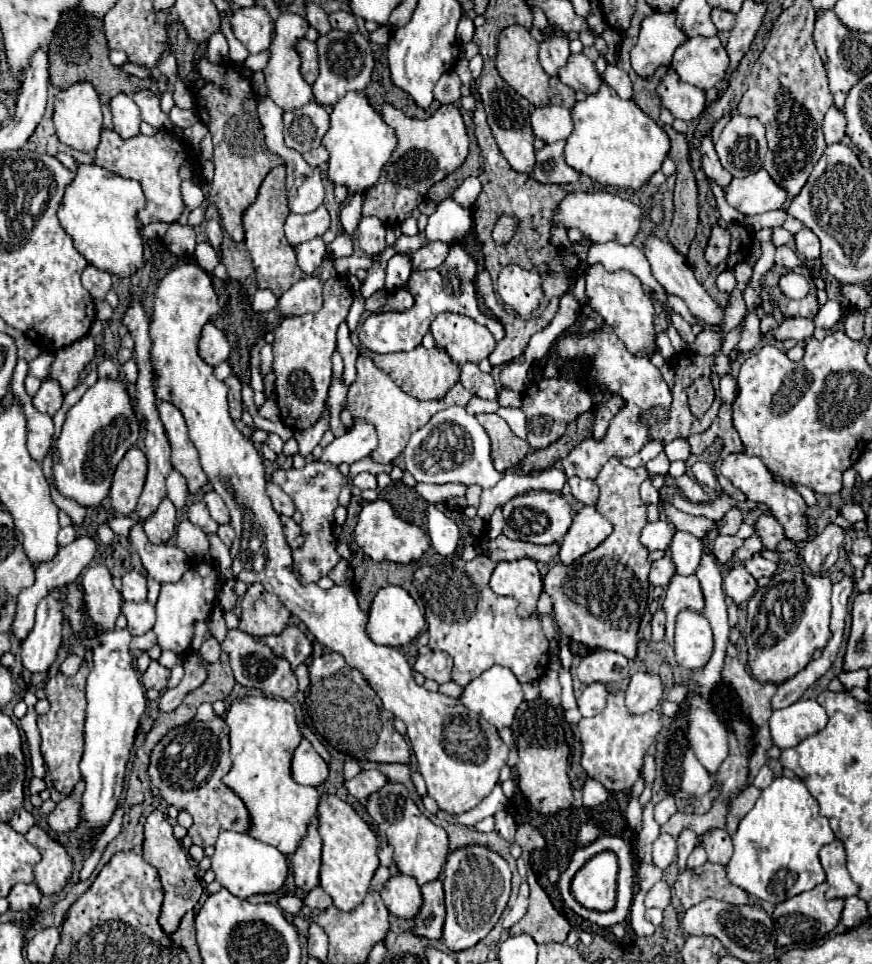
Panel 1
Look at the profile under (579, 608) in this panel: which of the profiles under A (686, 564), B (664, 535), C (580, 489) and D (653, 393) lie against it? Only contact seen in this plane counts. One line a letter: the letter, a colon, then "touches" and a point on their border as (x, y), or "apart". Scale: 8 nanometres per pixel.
A: apart
B: touches (640, 538)
C: touches (599, 491)
D: touches (603, 465)

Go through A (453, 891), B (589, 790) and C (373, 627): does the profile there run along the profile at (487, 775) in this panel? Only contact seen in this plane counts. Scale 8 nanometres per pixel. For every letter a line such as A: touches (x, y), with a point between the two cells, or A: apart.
A: apart
B: apart
C: touches (374, 641)

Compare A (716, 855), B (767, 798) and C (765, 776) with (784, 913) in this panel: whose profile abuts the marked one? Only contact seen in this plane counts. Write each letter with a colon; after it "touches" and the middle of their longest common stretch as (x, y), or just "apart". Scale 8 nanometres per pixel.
A: apart
B: touches (801, 893)
C: apart

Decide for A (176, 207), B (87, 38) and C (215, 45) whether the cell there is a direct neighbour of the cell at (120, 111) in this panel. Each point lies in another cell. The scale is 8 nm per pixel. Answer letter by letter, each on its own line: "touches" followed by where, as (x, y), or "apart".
A: touches (122, 137)
B: touches (116, 95)
C: apart

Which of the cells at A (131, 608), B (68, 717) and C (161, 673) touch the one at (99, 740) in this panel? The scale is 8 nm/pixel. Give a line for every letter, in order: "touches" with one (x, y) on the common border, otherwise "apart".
A: touches (129, 632)
B: touches (84, 722)
C: touches (141, 683)

